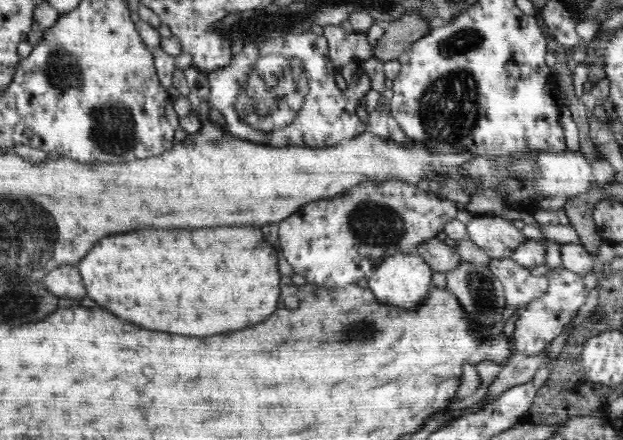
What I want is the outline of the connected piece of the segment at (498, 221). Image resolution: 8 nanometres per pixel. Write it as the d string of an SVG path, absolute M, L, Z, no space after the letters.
M491 214L473 217L466 225L466 232L470 241L473 241L474 244L478 245L478 247L491 259L510 258L513 251L520 243L527 239L524 234L522 234L521 230L514 226L510 219Z

